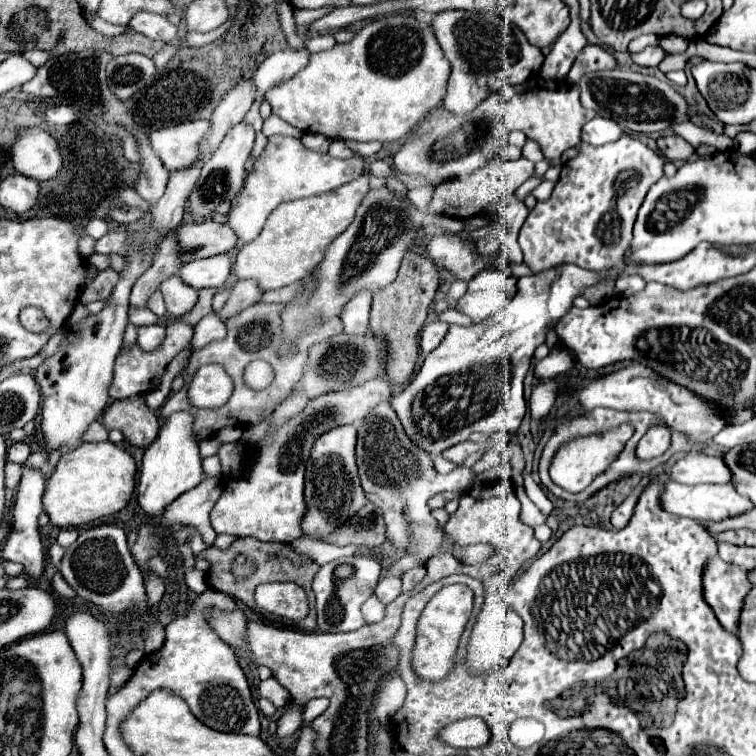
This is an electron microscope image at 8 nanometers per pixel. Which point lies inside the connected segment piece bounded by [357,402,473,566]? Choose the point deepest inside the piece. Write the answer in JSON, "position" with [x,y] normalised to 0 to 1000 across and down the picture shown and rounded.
{"position":[525,630]}

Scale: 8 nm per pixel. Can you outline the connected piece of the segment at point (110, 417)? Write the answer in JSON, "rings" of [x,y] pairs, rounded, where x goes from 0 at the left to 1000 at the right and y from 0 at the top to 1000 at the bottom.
{"rings":[[[173,524],[152,529],[136,548],[136,563],[142,569],[160,569],[165,585],[192,593],[210,574],[210,556],[189,529],[189,524]]]}

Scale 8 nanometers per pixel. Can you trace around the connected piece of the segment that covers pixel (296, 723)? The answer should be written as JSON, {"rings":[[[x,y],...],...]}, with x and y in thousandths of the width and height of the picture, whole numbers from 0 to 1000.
{"rings":[[[385,929],[377,939],[377,944],[369,950],[369,960],[366,960],[366,976],[377,976],[385,974],[396,960],[401,958],[401,934]]]}

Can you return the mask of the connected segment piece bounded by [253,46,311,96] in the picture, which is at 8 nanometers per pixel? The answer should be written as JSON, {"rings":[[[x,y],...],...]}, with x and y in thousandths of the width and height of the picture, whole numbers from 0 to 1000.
{"rings":[[[380,61],[377,66],[369,66],[356,77],[351,77],[351,82],[343,87],[343,93],[335,101],[335,108],[340,114],[340,127],[348,127],[358,114],[366,114],[369,108],[388,103],[398,90],[406,87],[409,74],[411,69],[406,63],[388,66]]]}

